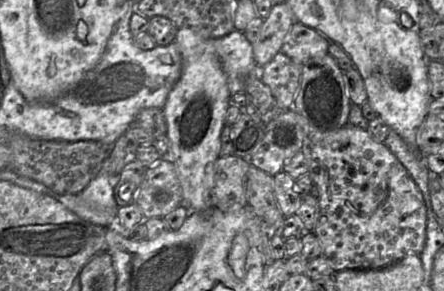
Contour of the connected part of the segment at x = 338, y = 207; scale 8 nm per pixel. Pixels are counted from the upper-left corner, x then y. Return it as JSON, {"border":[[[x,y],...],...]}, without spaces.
{"border":[[[347,124],[331,135],[325,135],[318,143],[308,143],[306,148],[309,154],[309,173],[312,182],[317,185],[319,190],[319,216],[313,232],[321,244],[322,255],[335,272],[344,269],[382,269],[400,261],[407,255],[421,254],[426,242],[427,225],[424,197],[408,170],[384,143],[373,140],[366,129]]]}

